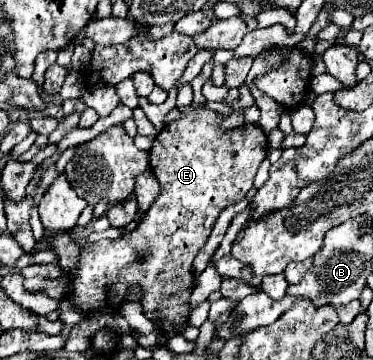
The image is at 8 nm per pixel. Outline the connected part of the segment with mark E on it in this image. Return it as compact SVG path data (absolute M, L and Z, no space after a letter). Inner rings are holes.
M199 109L193 113L183 113L179 119L161 129L151 147L151 171L161 185L159 197L153 201L145 217L139 221L139 227L127 233L123 239L109 241L99 239L95 243L85 243L77 271L71 273L71 293L69 301L73 307L83 311L85 315L95 315L101 311L119 309L125 303L125 293L131 285L139 283L143 289L141 305L147 319L157 319L161 327L167 331L169 327L181 325L189 313L189 295L195 285L195 275L191 271L193 259L207 243L207 237L219 217L219 213L237 201L241 201L247 191L253 187L253 177L267 157L267 135L257 123L245 123L245 127L221 129L221 121L225 117L211 109ZM135 251L145 253L145 261L137 261Z

